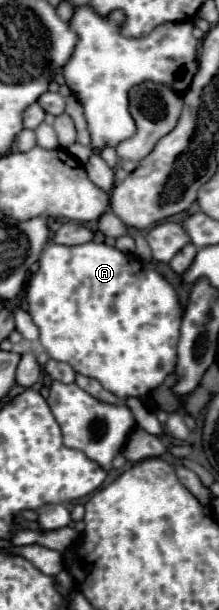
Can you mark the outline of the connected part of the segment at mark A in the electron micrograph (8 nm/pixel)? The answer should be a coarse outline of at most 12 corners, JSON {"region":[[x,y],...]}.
{"region":[[48,243],[28,313],[116,397],[176,365],[174,287],[104,243]]}

